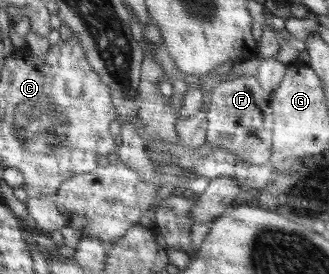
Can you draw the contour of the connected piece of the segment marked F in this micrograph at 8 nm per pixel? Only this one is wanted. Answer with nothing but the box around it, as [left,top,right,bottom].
[205,75,274,165]

